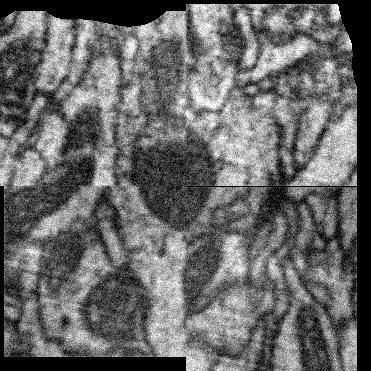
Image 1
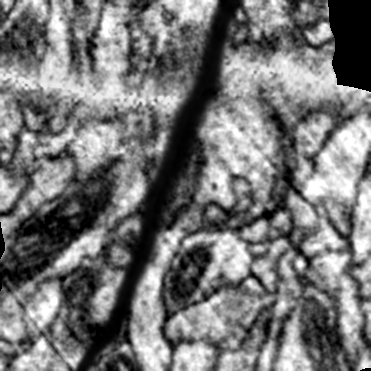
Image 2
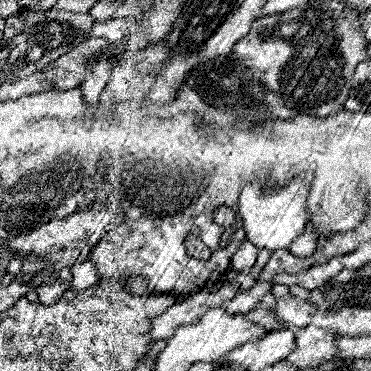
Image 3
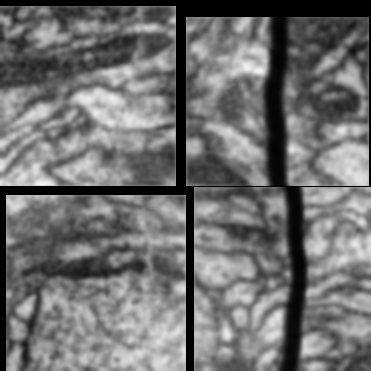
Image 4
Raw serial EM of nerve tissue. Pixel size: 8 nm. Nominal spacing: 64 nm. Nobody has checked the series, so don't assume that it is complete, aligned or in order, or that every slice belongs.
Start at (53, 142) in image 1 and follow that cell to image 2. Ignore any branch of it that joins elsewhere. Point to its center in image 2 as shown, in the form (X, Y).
(96, 145)

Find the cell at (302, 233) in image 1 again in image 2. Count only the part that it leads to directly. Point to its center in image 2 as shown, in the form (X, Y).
(327, 238)

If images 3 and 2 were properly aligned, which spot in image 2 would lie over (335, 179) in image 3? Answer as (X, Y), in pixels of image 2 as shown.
(196, 331)

